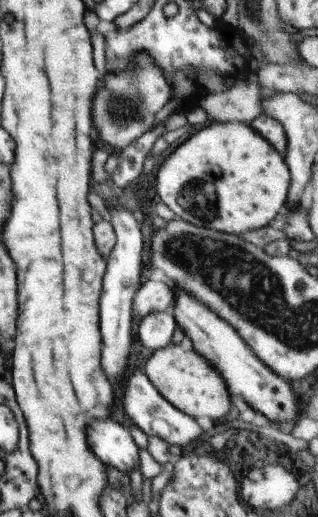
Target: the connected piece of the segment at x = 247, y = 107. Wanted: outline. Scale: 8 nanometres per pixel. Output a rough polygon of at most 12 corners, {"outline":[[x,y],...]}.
{"outline":[[254,75],[197,101],[216,123],[250,125],[263,113]]}

